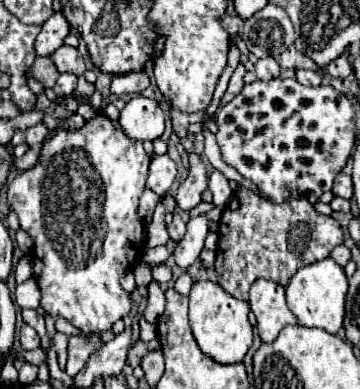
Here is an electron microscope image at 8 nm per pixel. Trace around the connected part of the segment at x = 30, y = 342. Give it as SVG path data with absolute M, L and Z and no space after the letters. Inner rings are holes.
M22 324L22 330L20 330L20 344L24 350L34 350L34 348L40 348L40 338L36 334L36 330L28 324Z

